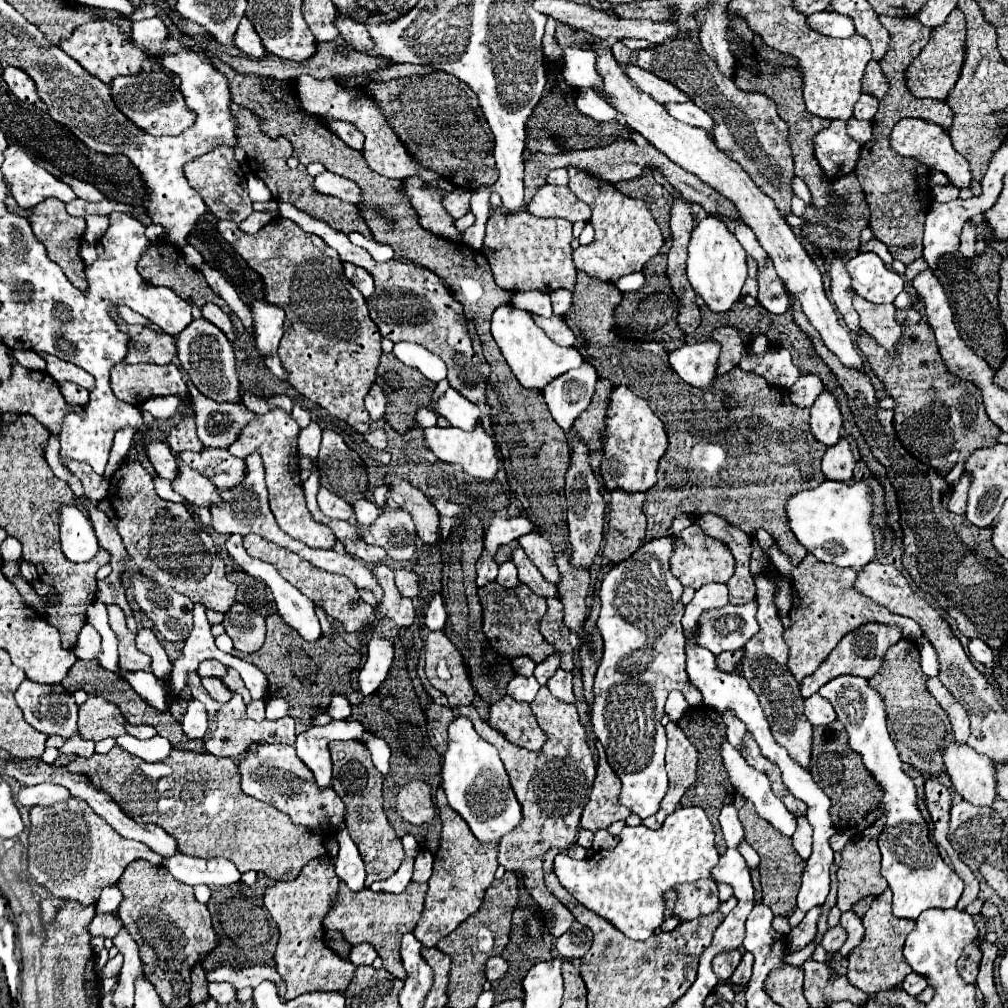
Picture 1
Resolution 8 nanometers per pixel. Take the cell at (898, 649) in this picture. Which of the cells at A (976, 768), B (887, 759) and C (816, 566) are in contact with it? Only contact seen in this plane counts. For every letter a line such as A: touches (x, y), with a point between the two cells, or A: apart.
A: touches (943, 758)
B: touches (886, 721)
C: touches (908, 639)

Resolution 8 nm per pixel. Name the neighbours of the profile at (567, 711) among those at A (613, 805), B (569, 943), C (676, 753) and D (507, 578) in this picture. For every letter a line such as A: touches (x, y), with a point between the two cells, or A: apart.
A: touches (589, 796)
B: touches (567, 930)
C: apart
D: apart

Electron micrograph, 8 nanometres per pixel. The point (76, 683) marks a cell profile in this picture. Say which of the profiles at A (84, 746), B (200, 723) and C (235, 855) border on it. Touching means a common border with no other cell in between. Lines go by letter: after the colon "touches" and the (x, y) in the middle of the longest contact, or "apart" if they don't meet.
A: apart
B: touches (188, 735)
C: touches (189, 750)

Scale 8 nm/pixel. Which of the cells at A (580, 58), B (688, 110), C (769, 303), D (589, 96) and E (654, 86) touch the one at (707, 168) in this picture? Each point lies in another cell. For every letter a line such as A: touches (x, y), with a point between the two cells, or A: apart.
A: touches (597, 66)
B: touches (685, 122)
C: touches (780, 277)
D: touches (609, 101)
E: touches (640, 89)

